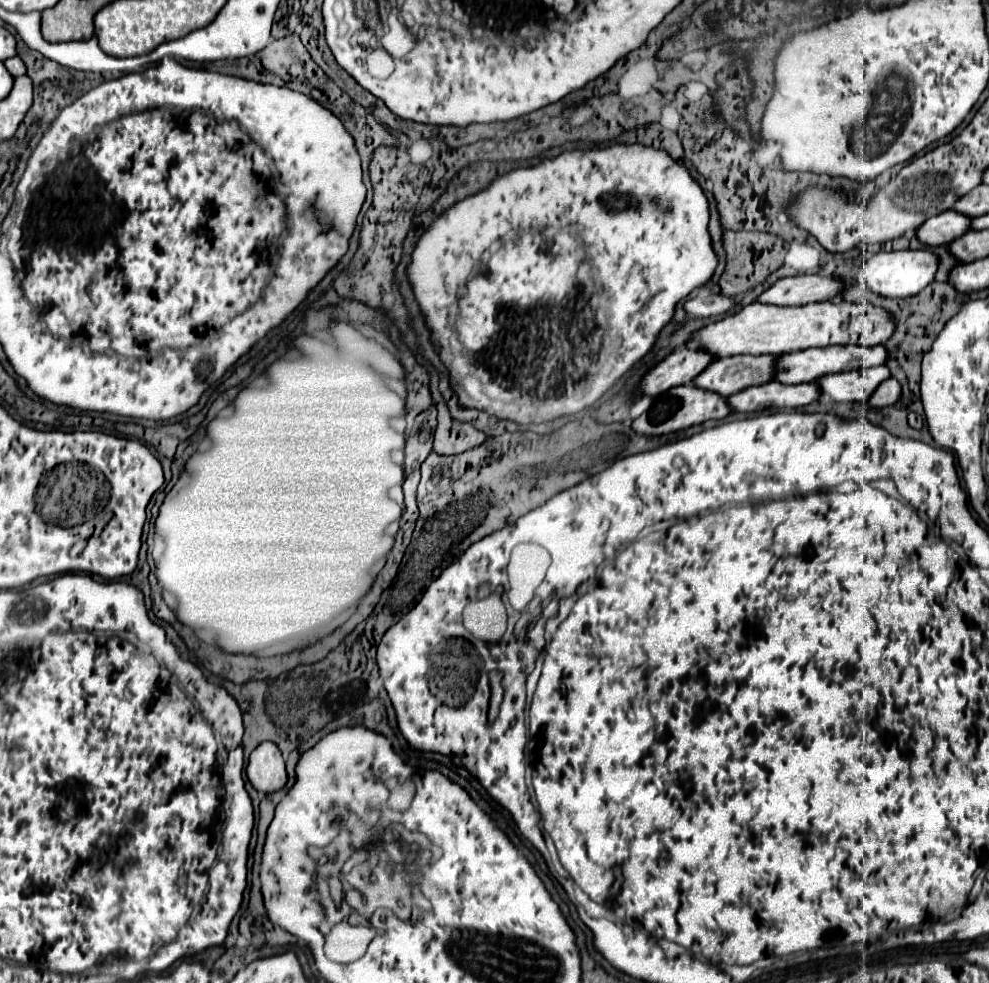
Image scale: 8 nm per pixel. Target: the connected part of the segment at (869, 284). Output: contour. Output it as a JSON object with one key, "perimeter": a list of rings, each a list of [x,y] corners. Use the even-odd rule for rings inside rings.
{"perimeter":[[[879,251],[871,257],[867,257],[859,265],[859,273],[855,273],[857,281],[867,287],[869,293],[879,295],[879,297],[889,297],[889,299],[903,299],[903,297],[913,297],[921,289],[925,289],[937,271],[937,259],[929,251]]]}

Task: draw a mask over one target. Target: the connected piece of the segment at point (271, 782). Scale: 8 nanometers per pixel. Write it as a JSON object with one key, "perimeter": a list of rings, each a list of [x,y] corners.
{"perimeter":[[[263,741],[251,753],[247,763],[247,777],[251,785],[261,793],[273,793],[287,783],[285,761],[275,743]]]}

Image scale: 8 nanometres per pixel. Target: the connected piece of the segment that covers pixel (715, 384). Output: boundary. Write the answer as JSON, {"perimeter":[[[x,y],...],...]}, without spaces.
{"perimeter":[[[735,355],[715,359],[707,369],[695,377],[695,387],[715,391],[717,395],[729,397],[751,385],[763,385],[773,377],[773,365],[777,355]]]}

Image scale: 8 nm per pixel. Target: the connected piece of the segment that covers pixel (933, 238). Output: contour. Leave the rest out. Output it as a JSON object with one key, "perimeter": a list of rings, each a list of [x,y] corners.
{"perimeter":[[[943,211],[943,213],[927,219],[925,223],[921,223],[915,229],[915,237],[923,245],[939,247],[939,245],[945,245],[945,243],[961,237],[967,231],[969,221],[971,221],[969,217],[959,215],[955,211]]]}

